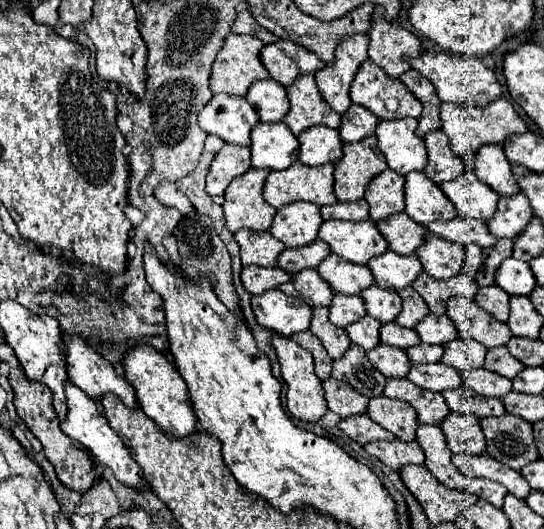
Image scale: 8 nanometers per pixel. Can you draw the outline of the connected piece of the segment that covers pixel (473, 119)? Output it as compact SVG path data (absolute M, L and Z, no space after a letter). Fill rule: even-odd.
M504 97L488 103L486 107L442 103L440 105L440 119L442 119L442 131L446 133L452 151L458 155L464 155L466 151L476 151L484 143L504 143L504 139L508 139L510 135L528 131L522 117L514 111L514 107Z

